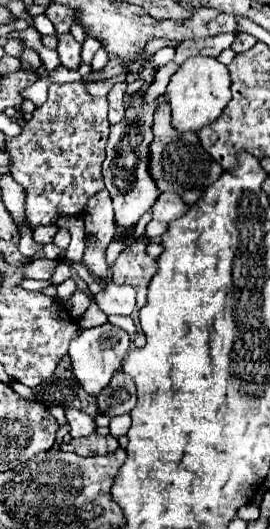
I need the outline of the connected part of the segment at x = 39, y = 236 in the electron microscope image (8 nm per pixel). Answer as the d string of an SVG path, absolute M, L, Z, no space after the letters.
M48 225L48 227L40 227L40 229L34 229L34 239L36 243L50 243L54 241L54 235L58 233L58 225Z

